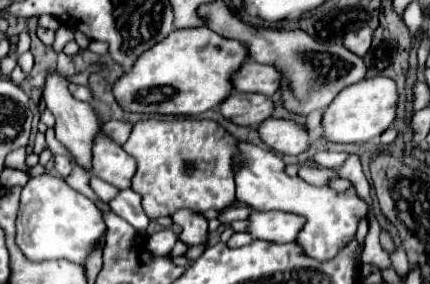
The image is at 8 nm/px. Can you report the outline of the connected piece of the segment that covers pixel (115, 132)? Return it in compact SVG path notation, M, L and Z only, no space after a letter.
M106 121L102 123L102 129L104 133L108 133L108 137L112 137L118 145L124 145L126 139L130 137L132 133L132 123L126 123L126 121Z

